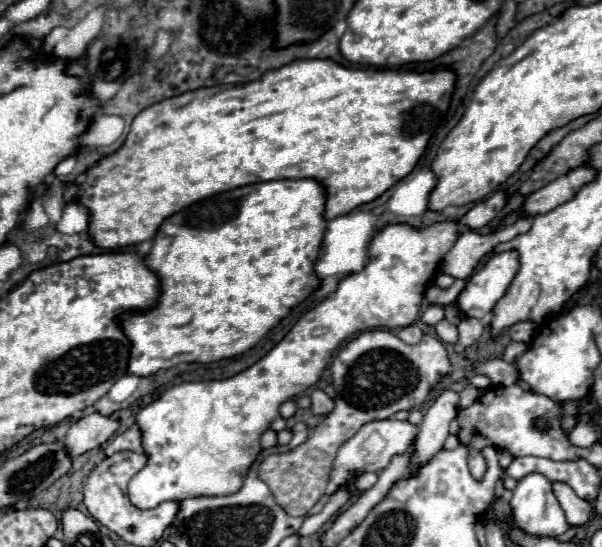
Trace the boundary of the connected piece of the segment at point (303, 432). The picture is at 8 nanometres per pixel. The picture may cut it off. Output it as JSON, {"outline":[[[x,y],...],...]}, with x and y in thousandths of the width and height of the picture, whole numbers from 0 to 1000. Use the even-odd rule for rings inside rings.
{"outline":[[[495,771],[492,782],[488,782],[488,797],[485,797],[485,804],[482,804],[475,815],[495,815],[495,812],[502,812],[508,801],[512,801],[512,779],[508,779],[505,771]]]}

